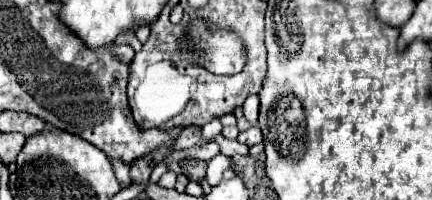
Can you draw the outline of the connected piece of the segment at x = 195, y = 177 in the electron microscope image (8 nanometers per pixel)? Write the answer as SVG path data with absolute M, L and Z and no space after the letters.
M190 159L182 163L182 173L188 177L188 181L204 181L206 179L206 161L198 161L198 159Z

